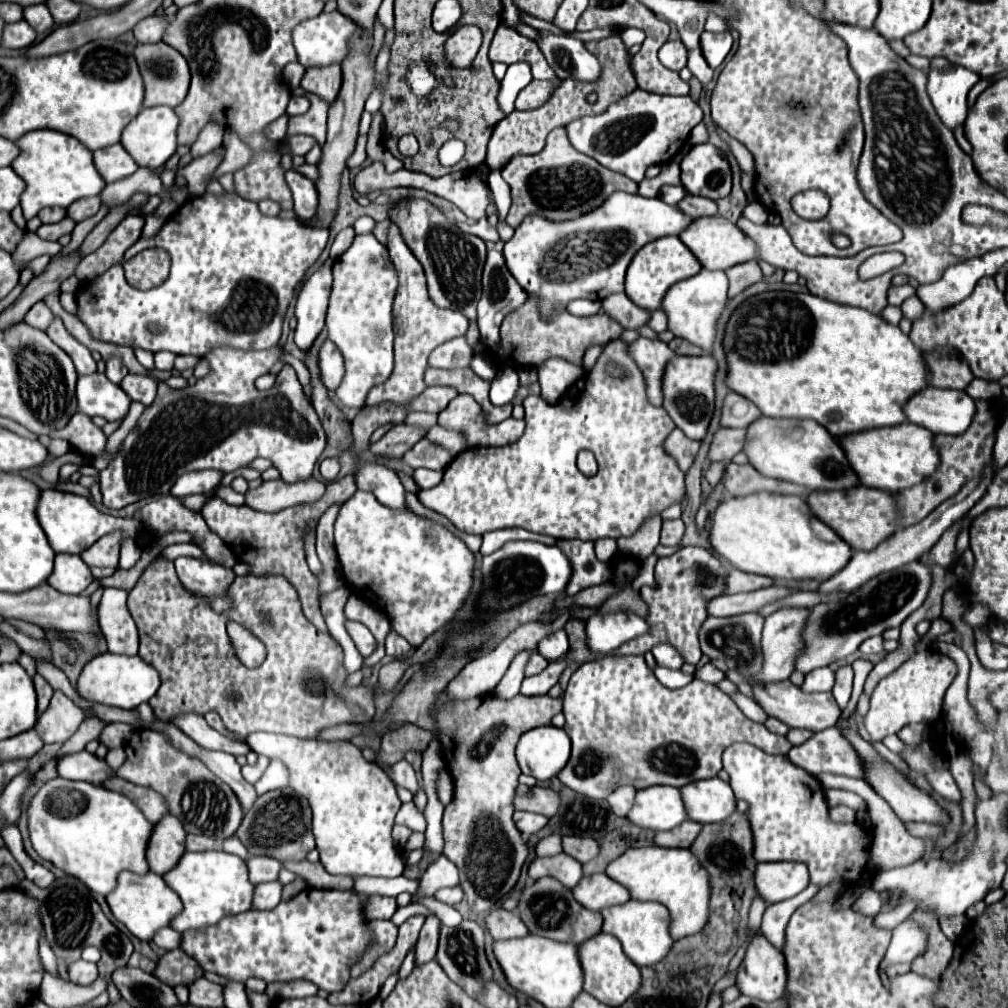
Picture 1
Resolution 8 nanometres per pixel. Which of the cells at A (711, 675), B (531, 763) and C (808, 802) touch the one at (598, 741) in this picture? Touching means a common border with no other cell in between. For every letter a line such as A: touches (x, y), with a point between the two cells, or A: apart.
A: touches (704, 681)
B: touches (570, 750)
C: touches (752, 745)

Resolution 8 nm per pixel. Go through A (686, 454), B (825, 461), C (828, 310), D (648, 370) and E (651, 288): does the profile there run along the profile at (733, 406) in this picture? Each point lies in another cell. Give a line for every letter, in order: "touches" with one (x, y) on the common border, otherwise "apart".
A: apart
B: touches (753, 421)
C: touches (748, 399)
D: apart
E: apart

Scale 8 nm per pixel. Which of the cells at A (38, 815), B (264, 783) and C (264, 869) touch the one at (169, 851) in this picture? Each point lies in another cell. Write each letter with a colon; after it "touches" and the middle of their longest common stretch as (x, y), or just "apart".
A: touches (147, 847)
B: apart
C: apart

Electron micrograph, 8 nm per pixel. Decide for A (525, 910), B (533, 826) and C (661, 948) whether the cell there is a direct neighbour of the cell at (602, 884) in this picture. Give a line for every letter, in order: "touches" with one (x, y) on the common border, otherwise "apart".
A: touches (580, 903)
B: apart
C: touches (614, 905)

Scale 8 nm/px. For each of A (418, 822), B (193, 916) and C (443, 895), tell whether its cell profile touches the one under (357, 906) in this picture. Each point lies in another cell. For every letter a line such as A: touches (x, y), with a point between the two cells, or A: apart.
A: apart
B: touches (216, 922)
C: apart

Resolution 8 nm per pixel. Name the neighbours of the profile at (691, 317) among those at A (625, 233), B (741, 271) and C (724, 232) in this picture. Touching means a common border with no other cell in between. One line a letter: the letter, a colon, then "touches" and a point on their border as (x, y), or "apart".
A: apart
B: touches (728, 283)
C: touches (713, 269)

